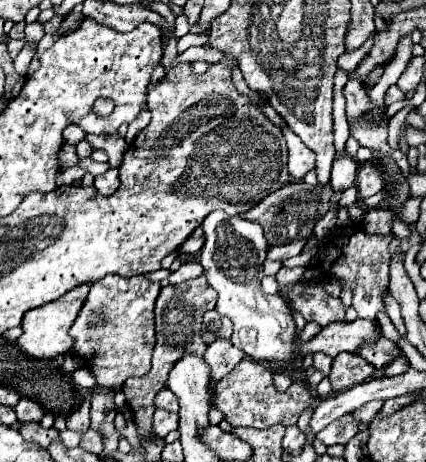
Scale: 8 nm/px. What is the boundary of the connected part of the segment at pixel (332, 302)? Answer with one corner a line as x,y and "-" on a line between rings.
295,283
285,291
285,299
293,311
303,315
305,321
315,321
321,327
345,321
341,299
327,295
327,291
317,283

